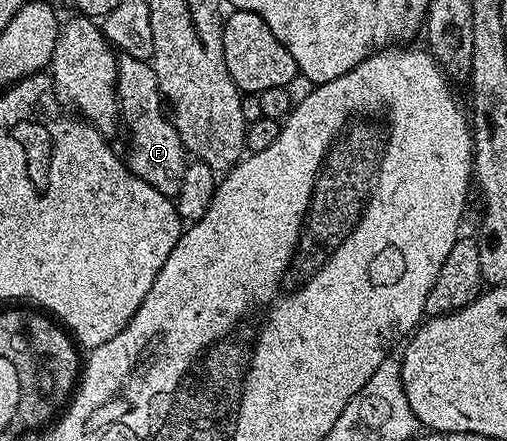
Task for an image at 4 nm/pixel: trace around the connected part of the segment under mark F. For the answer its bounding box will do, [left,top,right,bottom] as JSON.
[115,55,189,198]

